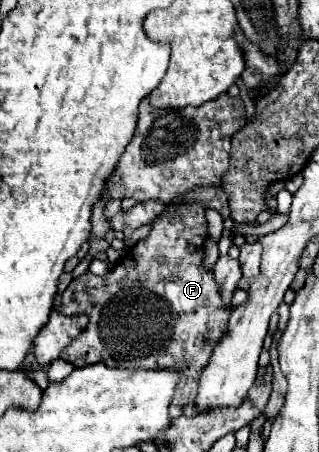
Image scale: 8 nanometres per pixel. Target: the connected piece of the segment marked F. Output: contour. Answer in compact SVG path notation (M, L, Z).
M204 191L200 195L200 203L174 203L178 205L176 215L158 215L152 221L152 231L146 239L140 239L124 257L118 265L114 265L106 275L96 277L92 273L84 273L76 277L68 289L62 293L62 297L54 301L54 309L66 315L74 313L86 313L90 317L88 329L80 333L76 341L72 341L64 351L62 359L76 365L76 367L86 367L94 363L102 363L108 367L126 367L126 369L136 369L136 367L178 367L182 377L176 387L176 395L170 403L170 415L172 417L194 417L198 415L198 407L194 403L198 395L198 383L204 367L208 365L214 347L220 343L224 333L228 331L228 317L232 313L230 305L224 305L220 287L214 279L214 273L204 269L204 239L207 230L206 209L218 209L222 217L228 217L228 197L224 191Z

